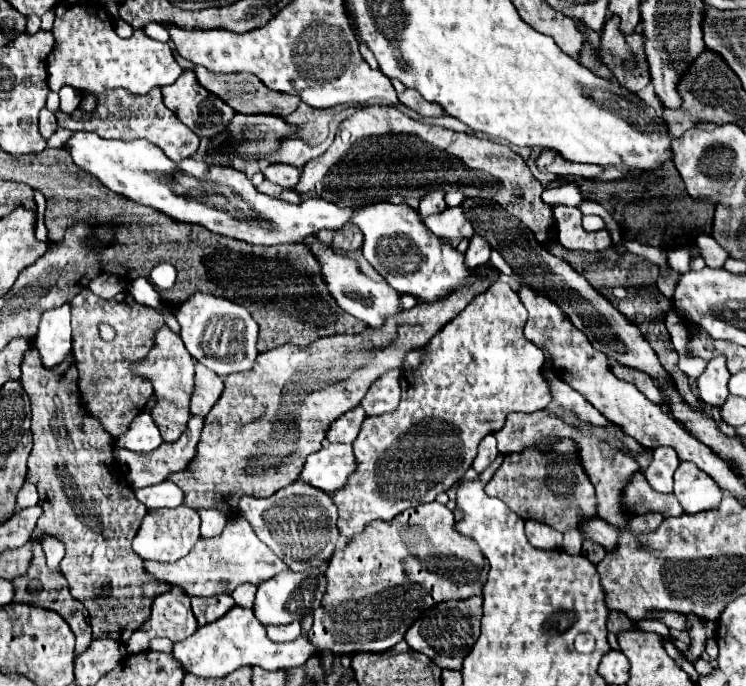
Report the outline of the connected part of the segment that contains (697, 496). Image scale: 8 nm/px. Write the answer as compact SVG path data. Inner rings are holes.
M680 462L674 474L674 496L686 514L694 514L718 506L722 490L692 462Z

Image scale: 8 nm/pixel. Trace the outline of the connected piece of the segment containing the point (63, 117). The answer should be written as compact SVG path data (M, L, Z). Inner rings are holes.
M124 88L118 90L106 90L106 94L98 94L98 108L92 114L84 114L76 110L72 116L60 112L58 114L58 126L68 128L68 130L84 130L84 132L96 132L100 138L118 138L118 140L136 140L144 138L164 150L168 158L174 162L186 160L196 154L198 150L198 136L186 128L182 122L178 122L176 114L170 112L164 102L162 102L162 92L160 88L150 90L150 94L136 96L130 94ZM112 100L112 102L110 102ZM120 104L120 106L114 106ZM80 116L88 116L88 122L82 122Z

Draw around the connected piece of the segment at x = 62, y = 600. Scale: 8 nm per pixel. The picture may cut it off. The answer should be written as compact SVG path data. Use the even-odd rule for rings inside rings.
M34 544L34 562L30 564L30 570L26 572L26 576L22 578L16 578L14 582L14 588L16 588L16 596L14 600L16 602L26 602L26 604L38 604L42 608L50 608L54 612L58 612L66 622L68 626L72 628L74 636L76 636L76 656L80 656L92 642L92 630L90 630L90 614L88 610L82 606L82 602L74 600L70 590L68 590L68 582L62 574L58 572L52 572L48 570L46 566L46 558L44 558L44 550L40 548L40 544Z

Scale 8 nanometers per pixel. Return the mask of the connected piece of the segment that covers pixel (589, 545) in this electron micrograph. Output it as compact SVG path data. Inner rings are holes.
M586 540L586 542L584 542L584 546L582 546L582 554L586 554L592 562L600 562L600 560L604 558L606 550L604 550L600 544Z

